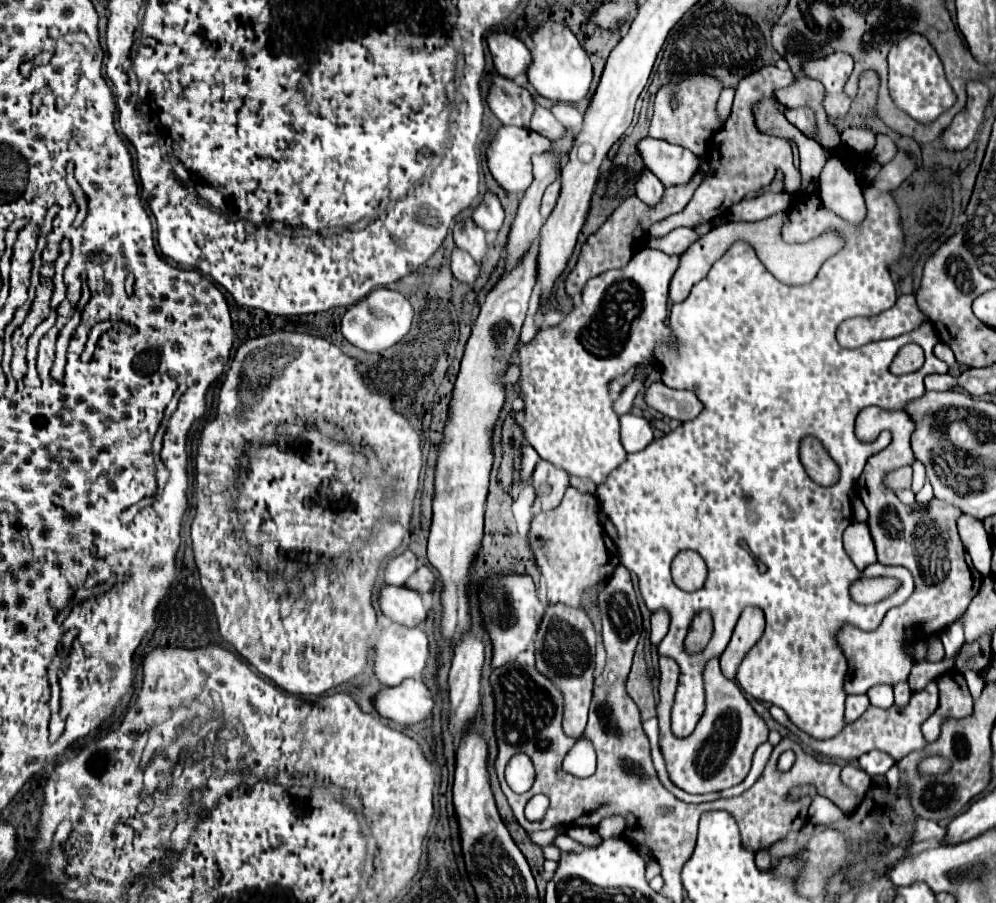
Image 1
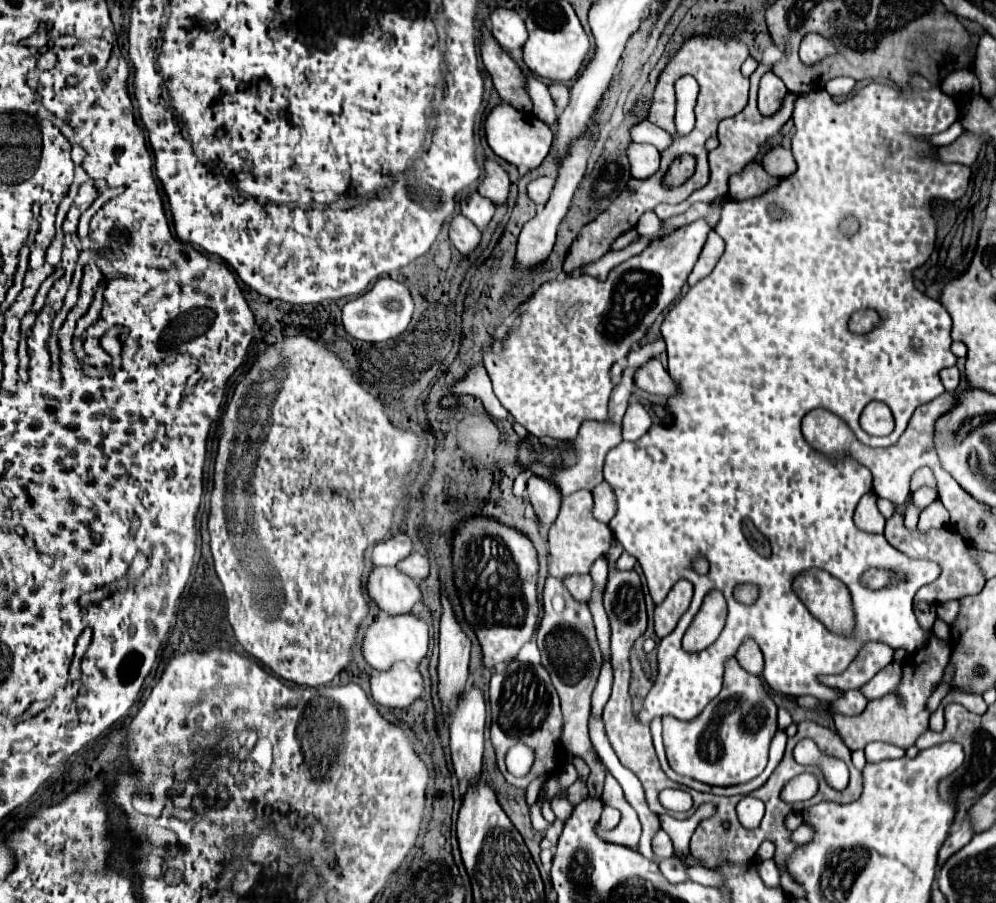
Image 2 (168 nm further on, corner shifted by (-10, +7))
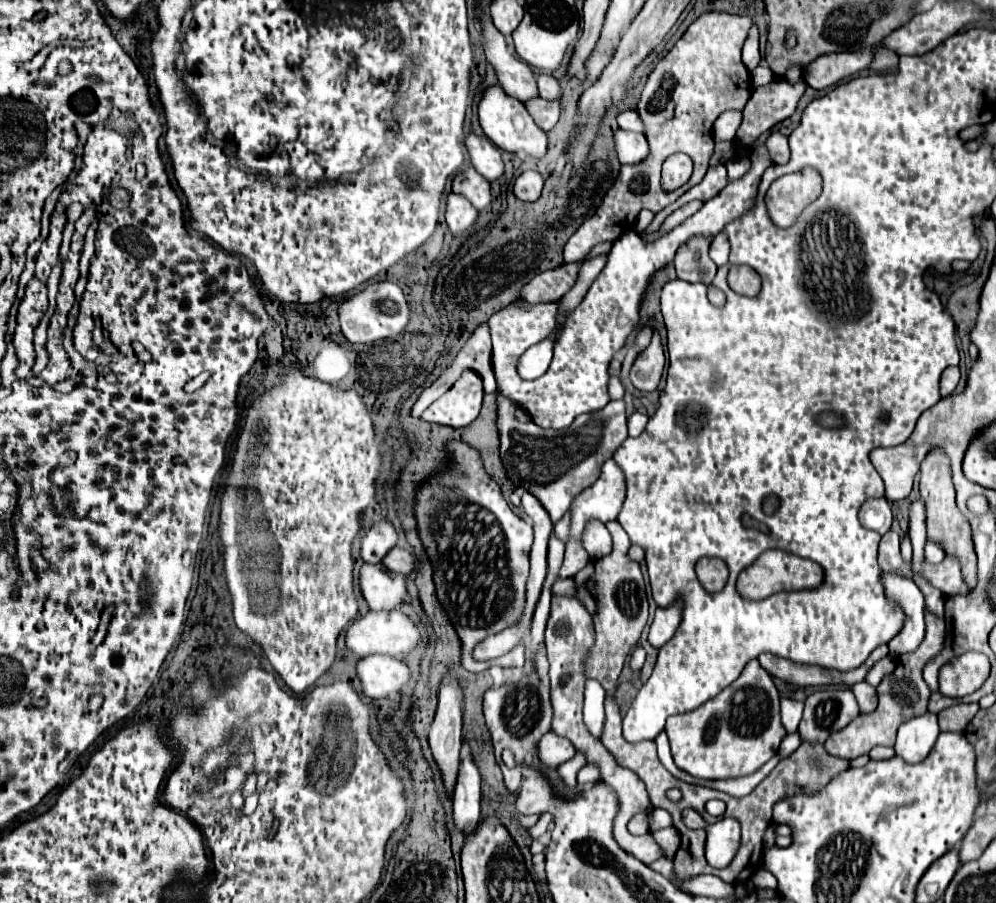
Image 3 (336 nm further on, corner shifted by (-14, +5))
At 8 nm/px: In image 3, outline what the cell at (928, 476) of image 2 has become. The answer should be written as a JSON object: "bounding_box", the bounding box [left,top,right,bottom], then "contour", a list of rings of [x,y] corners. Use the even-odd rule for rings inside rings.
{"bounding_box":[919,449,977,589],"contour":[[[941,449],[931,451],[923,459],[919,489],[921,489],[921,501],[925,505],[925,515],[927,515],[927,537],[941,543],[941,547],[945,549],[947,555],[953,555],[953,557],[959,559],[965,585],[969,589],[975,587],[977,555],[975,555],[975,549],[973,549],[969,523],[967,523],[967,519],[963,517],[963,513],[959,511],[959,507],[955,503],[955,487],[953,487],[953,479],[951,479],[951,461]]]}

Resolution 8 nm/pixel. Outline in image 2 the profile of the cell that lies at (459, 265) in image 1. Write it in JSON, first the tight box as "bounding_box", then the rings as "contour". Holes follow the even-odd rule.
{"bounding_box":[449,215,481,257],"contour":[[[463,215],[453,217],[453,221],[449,225],[449,237],[451,237],[455,249],[463,257],[471,255],[479,247],[479,243],[481,243],[481,233],[469,221],[465,221]]]}

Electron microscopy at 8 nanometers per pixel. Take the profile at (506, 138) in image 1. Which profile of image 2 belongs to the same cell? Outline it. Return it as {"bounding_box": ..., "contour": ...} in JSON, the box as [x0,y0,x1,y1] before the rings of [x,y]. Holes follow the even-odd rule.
{"bounding_box":[485,105,553,171],"contour":[[[499,105],[495,107],[487,121],[485,121],[485,135],[487,143],[493,149],[495,155],[517,167],[519,171],[533,171],[543,163],[543,157],[547,157],[553,141],[553,131],[547,123],[539,121],[533,113],[521,113],[513,109],[511,105]]]}

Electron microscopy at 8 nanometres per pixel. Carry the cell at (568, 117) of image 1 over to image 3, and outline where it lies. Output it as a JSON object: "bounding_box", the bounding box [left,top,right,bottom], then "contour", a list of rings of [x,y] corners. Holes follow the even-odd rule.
{"bounding_box":[537,73,561,99],"contour":[[[547,73],[537,75],[537,89],[539,89],[539,97],[543,97],[543,99],[557,99],[561,95],[561,87],[559,87],[557,79]]]}

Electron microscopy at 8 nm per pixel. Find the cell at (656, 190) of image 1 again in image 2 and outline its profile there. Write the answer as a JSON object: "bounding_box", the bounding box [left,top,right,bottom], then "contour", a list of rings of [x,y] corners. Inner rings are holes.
{"bounding_box":[629,145,661,179],"contour":[[[629,145],[629,161],[631,161],[631,175],[635,179],[649,179],[659,171],[661,155],[653,145]]]}

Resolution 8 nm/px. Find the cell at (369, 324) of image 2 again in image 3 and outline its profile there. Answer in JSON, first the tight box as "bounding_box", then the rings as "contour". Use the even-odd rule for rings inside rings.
{"bounding_box":[339,283,409,343],"contour":[[[371,283],[363,291],[351,295],[339,305],[339,321],[341,331],[351,343],[373,343],[379,339],[387,339],[399,335],[409,321],[409,307],[405,295],[395,283]]]}

